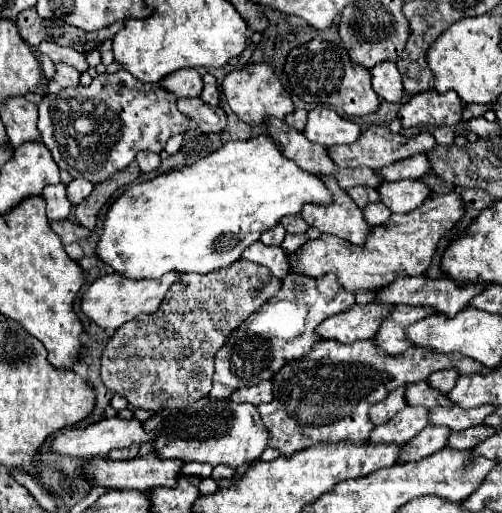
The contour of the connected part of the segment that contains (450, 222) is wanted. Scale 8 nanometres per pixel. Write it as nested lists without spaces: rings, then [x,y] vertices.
[[[433,195],[417,211],[393,215],[393,221],[389,221],[389,225],[373,227],[373,233],[369,235],[369,241],[363,247],[353,247],[353,243],[333,235],[321,235],[319,239],[309,241],[309,245],[305,245],[301,253],[289,257],[291,269],[309,277],[321,277],[331,271],[337,275],[339,283],[351,293],[361,289],[387,287],[401,275],[423,275],[433,263],[437,243],[463,219],[463,215],[465,203],[461,195]]]

